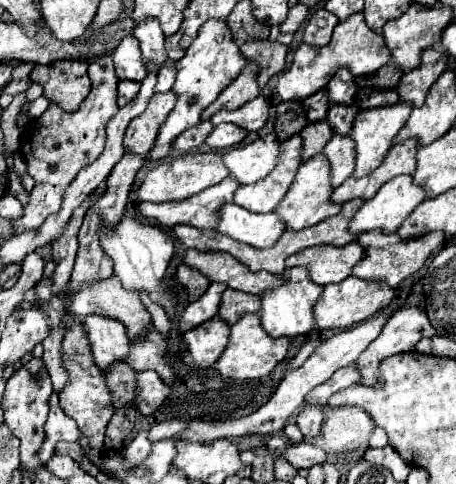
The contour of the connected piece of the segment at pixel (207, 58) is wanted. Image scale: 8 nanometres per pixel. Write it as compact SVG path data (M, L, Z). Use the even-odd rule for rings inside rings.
M209 19L203 23L203 27L199 29L199 35L195 37L195 41L189 45L187 53L183 59L177 61L177 79L173 85L173 91L177 93L177 105L175 109L169 113L169 117L165 119L165 123L159 129L155 147L151 149L149 157L151 159L161 159L165 155L169 155L171 151L171 141L183 133L185 129L197 125L201 119L201 111L219 97L219 93L243 71L243 67L249 63L249 59L245 59L245 55L241 53L239 45L233 39L233 33L227 25L227 21L221 19Z

